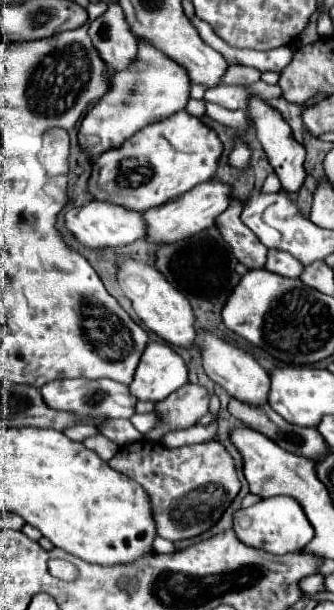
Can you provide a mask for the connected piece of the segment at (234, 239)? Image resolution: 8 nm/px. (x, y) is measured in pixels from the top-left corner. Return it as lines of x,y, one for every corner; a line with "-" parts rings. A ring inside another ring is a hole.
231,199
229,207
217,217
215,225
221,231
223,239
233,247
233,255
239,263
243,263
247,269
259,269
265,267
267,261
267,247
255,237
255,233
243,225
239,219
243,211
243,203
239,199

